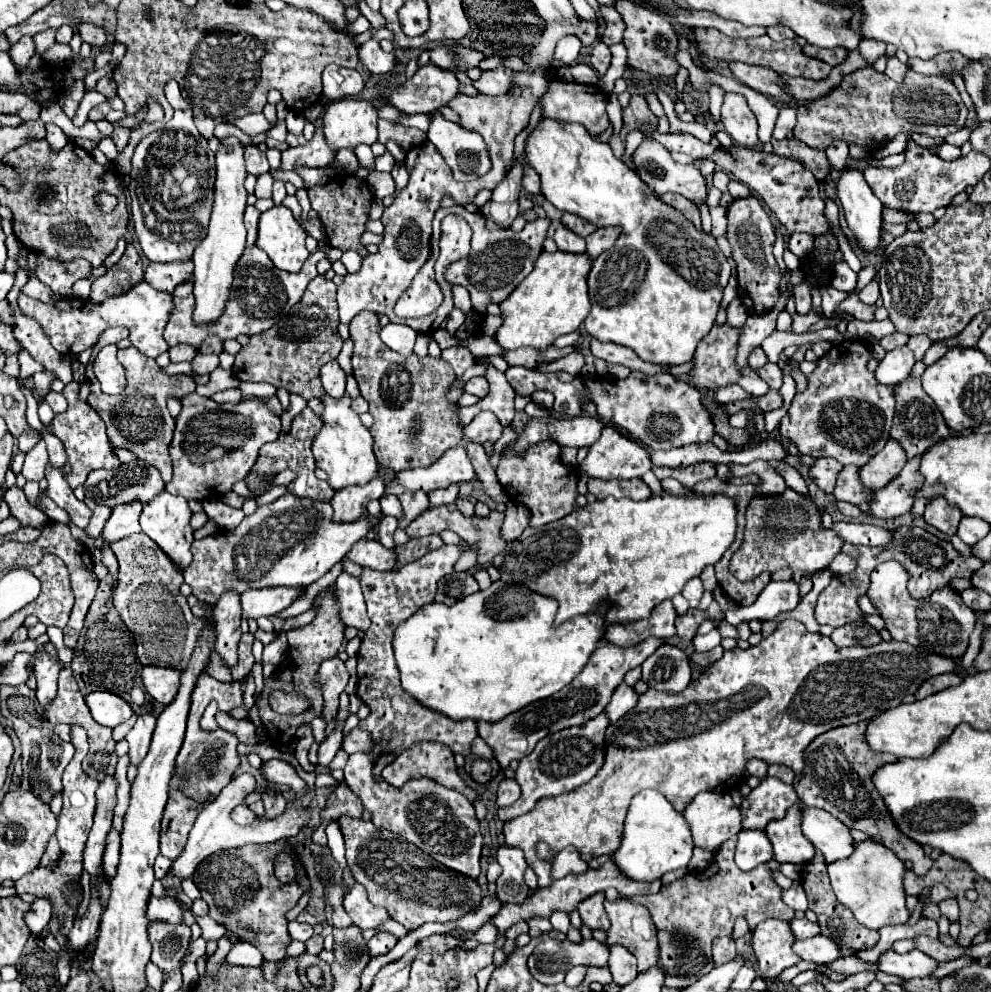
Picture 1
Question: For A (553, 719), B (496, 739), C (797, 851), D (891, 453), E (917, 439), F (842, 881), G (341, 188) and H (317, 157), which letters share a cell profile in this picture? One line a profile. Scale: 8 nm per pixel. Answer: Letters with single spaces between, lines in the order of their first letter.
A B
C
D
E
F
G
H

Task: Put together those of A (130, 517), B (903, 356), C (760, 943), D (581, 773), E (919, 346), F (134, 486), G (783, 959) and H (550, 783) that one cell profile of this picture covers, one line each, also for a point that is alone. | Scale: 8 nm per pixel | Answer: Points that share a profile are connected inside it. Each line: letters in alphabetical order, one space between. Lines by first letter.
A
B
C G
D H
E
F

